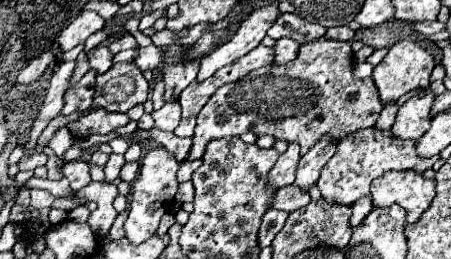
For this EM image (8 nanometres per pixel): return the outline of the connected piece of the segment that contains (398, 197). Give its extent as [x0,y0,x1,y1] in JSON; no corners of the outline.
[371,171,435,223]

